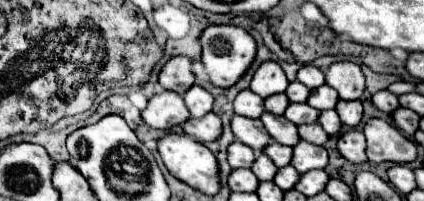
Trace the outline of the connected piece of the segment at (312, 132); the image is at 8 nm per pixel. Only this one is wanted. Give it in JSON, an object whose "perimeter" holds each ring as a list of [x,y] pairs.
{"perimeter":[[[314,123],[314,125],[300,125],[298,131],[300,131],[300,137],[304,141],[310,141],[314,145],[324,145],[328,141],[328,133],[318,123]]]}

